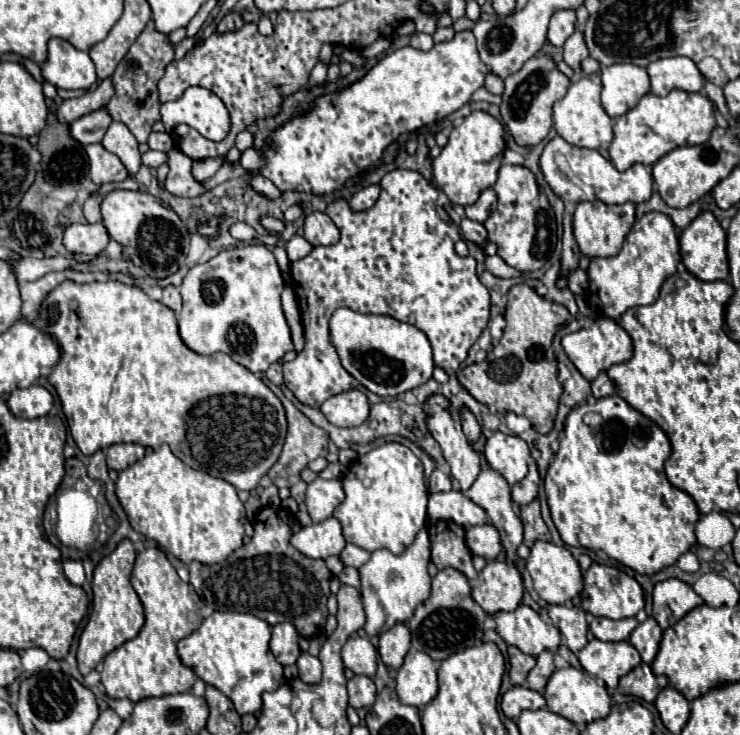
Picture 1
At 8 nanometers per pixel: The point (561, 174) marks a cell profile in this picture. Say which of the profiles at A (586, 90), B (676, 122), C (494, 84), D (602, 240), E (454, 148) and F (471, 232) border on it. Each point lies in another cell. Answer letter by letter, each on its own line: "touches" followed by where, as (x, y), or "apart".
A: touches (575, 144)
B: touches (630, 167)
C: apart
D: touches (605, 202)
E: apart
F: apart

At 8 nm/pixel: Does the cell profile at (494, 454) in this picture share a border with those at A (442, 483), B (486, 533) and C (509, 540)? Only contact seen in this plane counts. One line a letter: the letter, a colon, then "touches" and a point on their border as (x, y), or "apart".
A: apart
B: apart
C: touches (500, 475)

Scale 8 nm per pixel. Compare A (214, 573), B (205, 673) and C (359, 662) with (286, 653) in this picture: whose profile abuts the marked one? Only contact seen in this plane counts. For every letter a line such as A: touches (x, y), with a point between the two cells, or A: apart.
A: touches (292, 624)
B: touches (270, 649)
C: apart

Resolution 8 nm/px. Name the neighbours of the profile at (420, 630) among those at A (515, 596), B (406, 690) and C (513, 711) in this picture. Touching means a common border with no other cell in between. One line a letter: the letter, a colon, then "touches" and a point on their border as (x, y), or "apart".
A: touches (476, 603)
B: touches (426, 654)
C: apart

